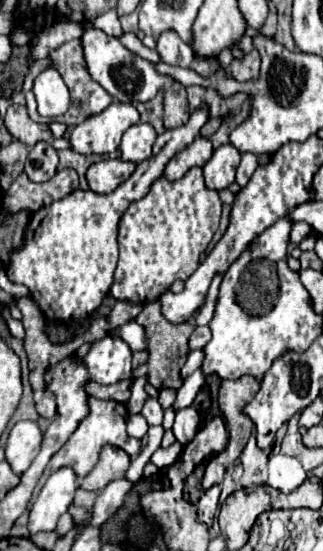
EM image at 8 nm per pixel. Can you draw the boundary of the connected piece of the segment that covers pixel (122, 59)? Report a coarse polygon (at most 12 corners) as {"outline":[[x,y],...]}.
{"outline":[[104,31],[82,35],[94,81],[122,103],[150,101],[166,77]]}

